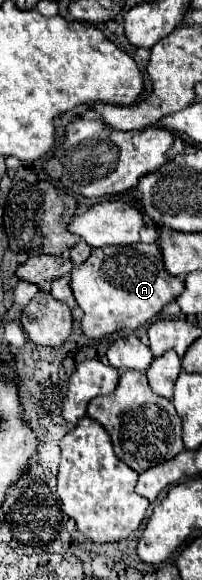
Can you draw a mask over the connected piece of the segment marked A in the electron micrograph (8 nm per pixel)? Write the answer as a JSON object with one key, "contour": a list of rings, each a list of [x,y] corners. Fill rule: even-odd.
{"contour":[[[143,242],[93,250],[81,268],[71,272],[71,286],[77,304],[85,312],[81,328],[89,338],[103,338],[123,328],[137,330],[185,290],[185,282],[165,270],[161,248],[157,244]]]}

